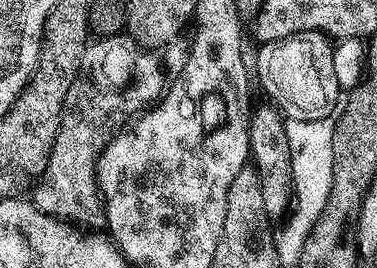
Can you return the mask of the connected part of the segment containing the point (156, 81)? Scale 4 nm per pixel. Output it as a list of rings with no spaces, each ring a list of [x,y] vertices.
[[[108,36],[94,38],[85,48],[81,69],[71,89],[67,89],[61,128],[55,137],[47,169],[41,175],[40,182],[32,188],[32,203],[40,211],[68,217],[73,221],[87,218],[96,207],[98,210],[97,163],[101,154],[130,122],[129,115],[136,116],[156,104],[164,87],[165,79],[157,75],[153,59],[138,54],[133,43]]]

